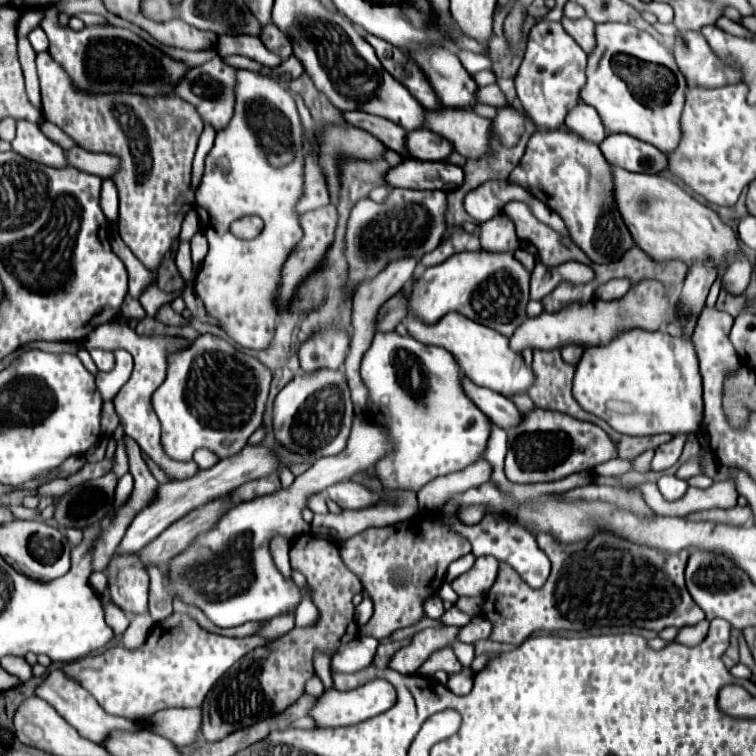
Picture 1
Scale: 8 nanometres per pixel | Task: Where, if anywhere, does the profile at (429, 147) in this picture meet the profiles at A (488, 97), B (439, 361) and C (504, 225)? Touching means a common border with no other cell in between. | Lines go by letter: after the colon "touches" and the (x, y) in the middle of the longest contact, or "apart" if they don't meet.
A: apart
B: apart
C: apart

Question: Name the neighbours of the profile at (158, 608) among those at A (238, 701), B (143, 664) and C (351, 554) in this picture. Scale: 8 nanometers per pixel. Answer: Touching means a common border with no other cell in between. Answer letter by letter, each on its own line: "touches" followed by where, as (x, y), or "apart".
A: apart
B: touches (163, 617)
C: apart

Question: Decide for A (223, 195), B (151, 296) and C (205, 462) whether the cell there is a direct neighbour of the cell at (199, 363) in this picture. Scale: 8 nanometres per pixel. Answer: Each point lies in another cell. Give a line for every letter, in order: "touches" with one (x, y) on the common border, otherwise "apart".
A: touches (233, 342)
B: apart
C: touches (207, 449)

